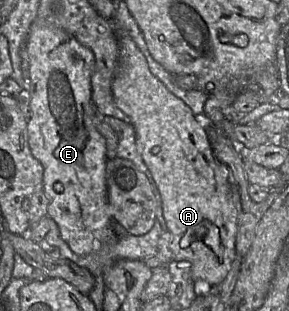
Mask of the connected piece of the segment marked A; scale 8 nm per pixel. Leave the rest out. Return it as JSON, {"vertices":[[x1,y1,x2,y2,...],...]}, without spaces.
{"vertices":[[118,35,119,61,116,74,112,81,112,93,116,105,128,116,129,122,136,132,137,148,148,167,155,184,159,190,162,202,163,216,168,231,172,234,172,251,174,260,180,263,188,263,194,281,205,281,210,286,221,283,227,276,232,262,236,257,236,235,237,235,237,211,233,202,231,188,228,183,228,170,221,164,212,151,207,137,205,124,196,117,192,110,172,92,150,71,146,58,137,47,134,40,128,35]]}

